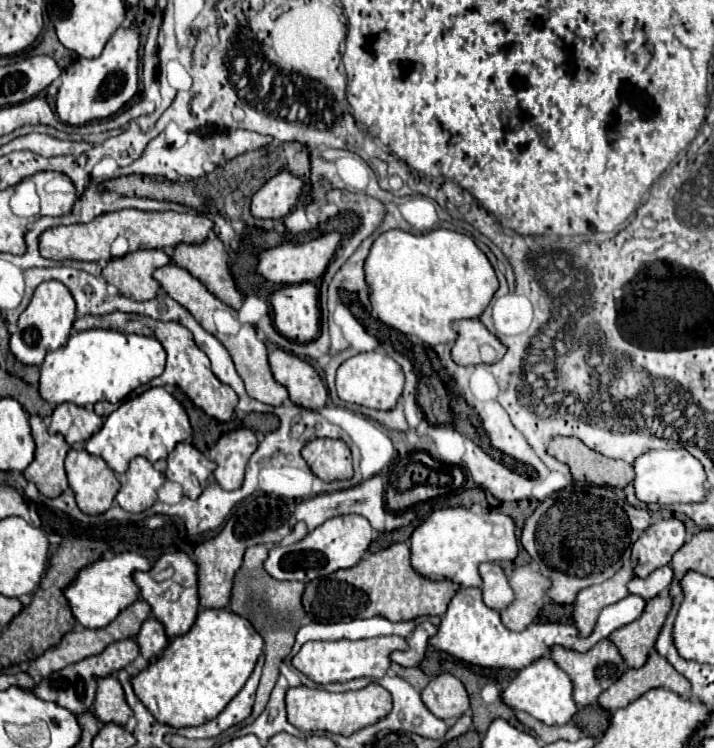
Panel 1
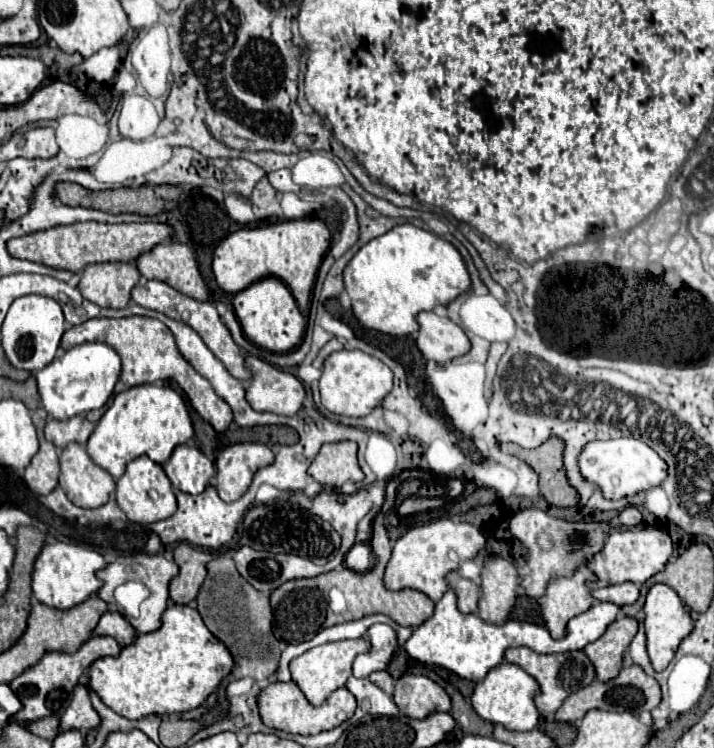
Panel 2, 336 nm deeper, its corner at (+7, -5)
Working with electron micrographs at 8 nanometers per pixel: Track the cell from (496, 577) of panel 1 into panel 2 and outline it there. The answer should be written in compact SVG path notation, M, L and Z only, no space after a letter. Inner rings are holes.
M455 571L447 575L447 581L455 589L455 593L457 593L459 611L461 613L475 613L477 611L477 603L479 603L479 595L481 595L479 585L473 583L473 581L469 581L469 579L463 579Z

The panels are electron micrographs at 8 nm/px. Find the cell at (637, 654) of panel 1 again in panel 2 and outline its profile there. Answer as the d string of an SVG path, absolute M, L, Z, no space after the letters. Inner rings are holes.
M619 617L597 641L585 647L587 657L595 665L599 681L609 681L619 675L623 665L623 653L637 635L637 629L639 621L635 617Z

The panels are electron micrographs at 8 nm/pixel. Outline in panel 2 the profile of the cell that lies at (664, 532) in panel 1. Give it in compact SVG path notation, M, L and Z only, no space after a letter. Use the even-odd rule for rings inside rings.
M645 527L645 529L633 529L633 531L613 531L603 551L597 553L587 563L587 567L599 577L599 585L613 585L613 583L625 583L625 581L633 581L641 585L665 567L671 553L673 553L671 537L657 527Z

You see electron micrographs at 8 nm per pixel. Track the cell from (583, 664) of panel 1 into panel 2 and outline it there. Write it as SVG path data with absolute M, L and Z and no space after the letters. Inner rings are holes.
M515 647L515 649L505 651L505 661L523 667L529 675L533 675L537 679L537 683L541 687L541 693L537 695L535 703L537 703L537 709L541 711L543 717L553 715L571 693L591 685L597 677L595 667L589 661L589 657L585 655L585 651L567 651L567 653L541 655L541 653L535 653L533 649L529 649L529 647Z

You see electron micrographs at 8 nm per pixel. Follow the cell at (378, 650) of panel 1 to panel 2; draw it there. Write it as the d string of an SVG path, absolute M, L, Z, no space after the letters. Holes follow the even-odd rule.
M365 637L363 639L351 639L351 641L335 641L335 643L325 643L325 645L313 647L291 661L291 665L289 665L291 677L299 685L299 689L305 693L305 697L309 699L311 705L321 705L327 701L327 697L333 691L337 691L339 687L345 687L347 679L351 677L353 659L359 653L367 653L367 651L371 651L371 643Z

